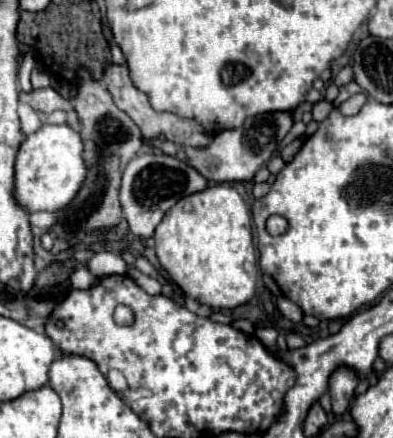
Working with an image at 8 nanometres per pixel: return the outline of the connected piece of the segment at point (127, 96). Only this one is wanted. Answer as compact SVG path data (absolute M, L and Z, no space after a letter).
M109 66L105 70L105 76L103 76L103 82L107 84L107 90L111 92L113 96L113 102L129 114L129 118L141 128L143 132L143 138L149 140L153 136L159 136L159 134L165 134L169 142L175 142L175 144L187 144L187 146L193 146L193 148L207 148L211 144L211 134L197 122L197 120L191 120L191 118L181 118L173 112L157 112L151 108L151 102L147 98L147 94L143 94L141 90L135 88L135 84L131 82L131 76L129 76L129 70L125 66Z

